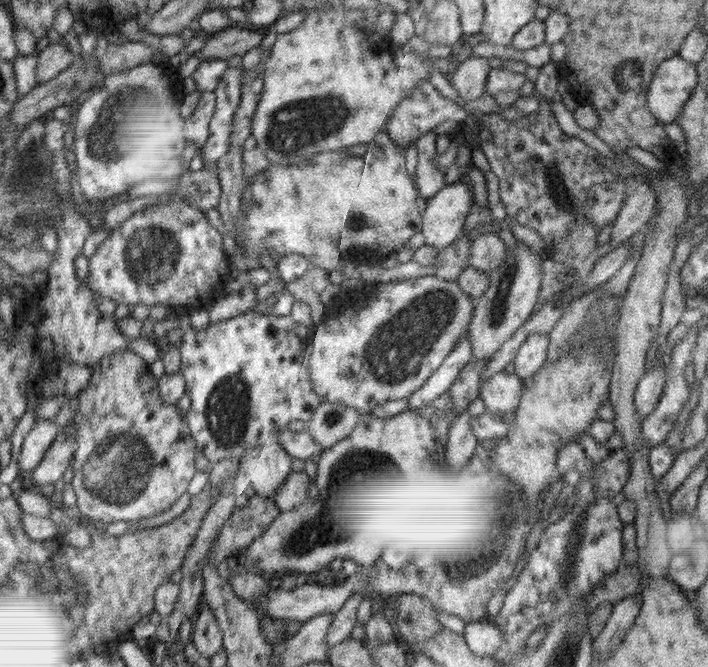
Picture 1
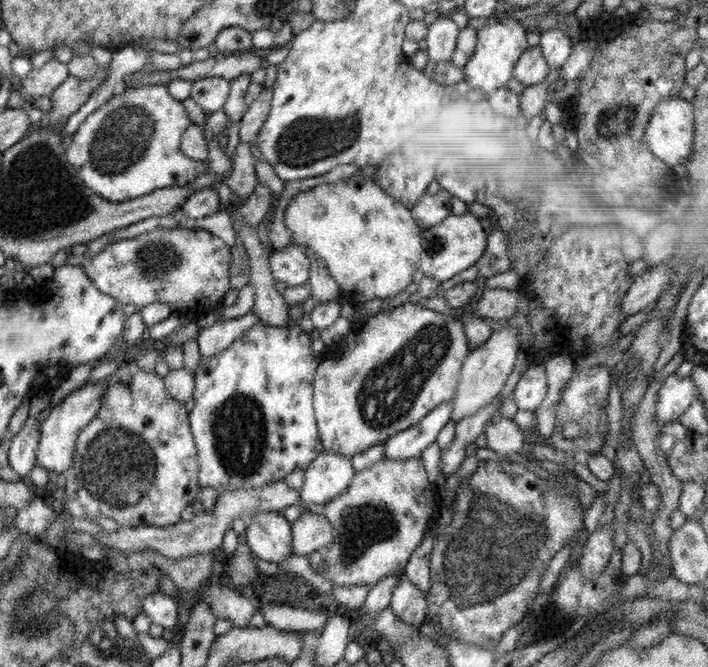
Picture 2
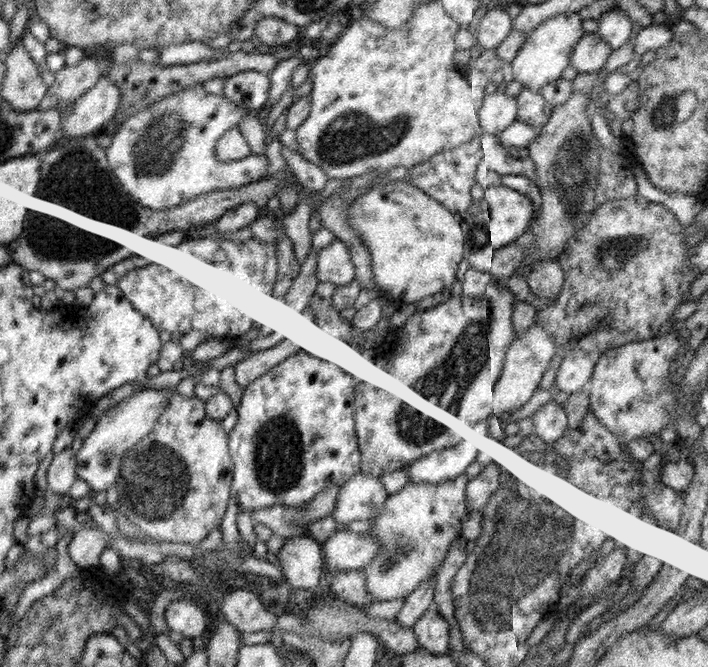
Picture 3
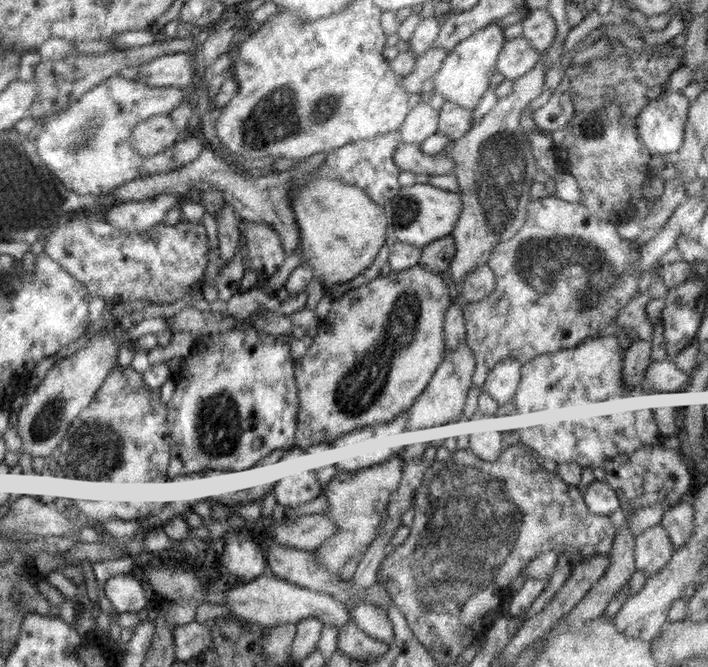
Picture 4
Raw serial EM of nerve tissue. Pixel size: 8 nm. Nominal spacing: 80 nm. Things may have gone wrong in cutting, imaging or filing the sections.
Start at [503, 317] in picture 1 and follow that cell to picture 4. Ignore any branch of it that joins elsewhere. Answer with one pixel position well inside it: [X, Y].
[444, 402]

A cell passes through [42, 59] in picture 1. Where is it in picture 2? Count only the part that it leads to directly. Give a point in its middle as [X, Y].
[40, 83]

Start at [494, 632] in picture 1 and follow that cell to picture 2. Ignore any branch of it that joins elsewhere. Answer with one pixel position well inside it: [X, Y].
[471, 665]

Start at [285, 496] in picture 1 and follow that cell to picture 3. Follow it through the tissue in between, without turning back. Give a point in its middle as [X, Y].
[343, 551]

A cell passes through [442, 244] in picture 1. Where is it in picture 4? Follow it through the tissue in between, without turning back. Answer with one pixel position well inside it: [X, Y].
[419, 215]

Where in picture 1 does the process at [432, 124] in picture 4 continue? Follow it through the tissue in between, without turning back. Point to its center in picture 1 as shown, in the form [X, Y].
[470, 81]

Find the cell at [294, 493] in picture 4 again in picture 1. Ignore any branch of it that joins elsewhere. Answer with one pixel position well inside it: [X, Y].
[333, 422]

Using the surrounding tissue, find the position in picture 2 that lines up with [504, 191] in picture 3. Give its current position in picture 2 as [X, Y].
[463, 219]

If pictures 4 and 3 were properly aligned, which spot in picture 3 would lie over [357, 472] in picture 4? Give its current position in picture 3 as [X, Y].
[419, 490]

